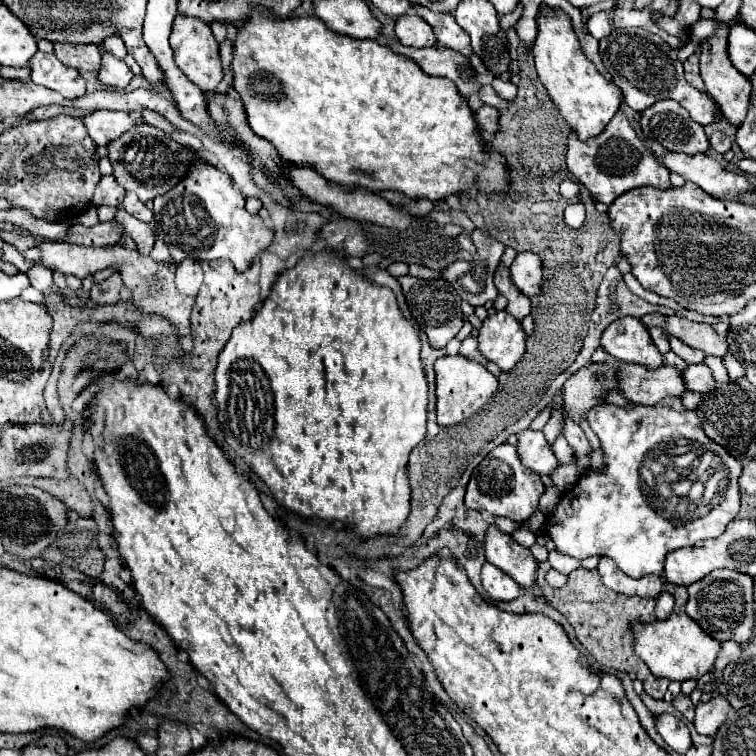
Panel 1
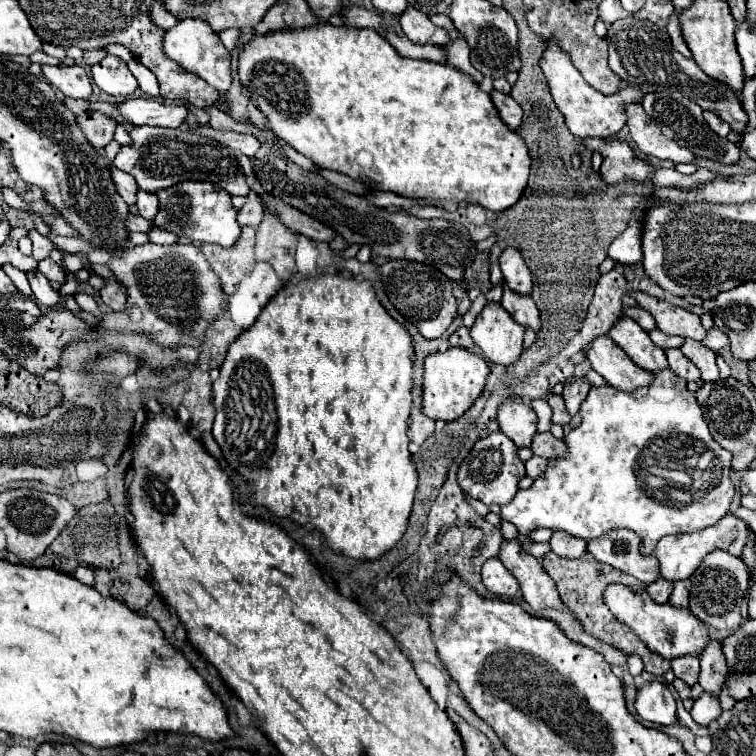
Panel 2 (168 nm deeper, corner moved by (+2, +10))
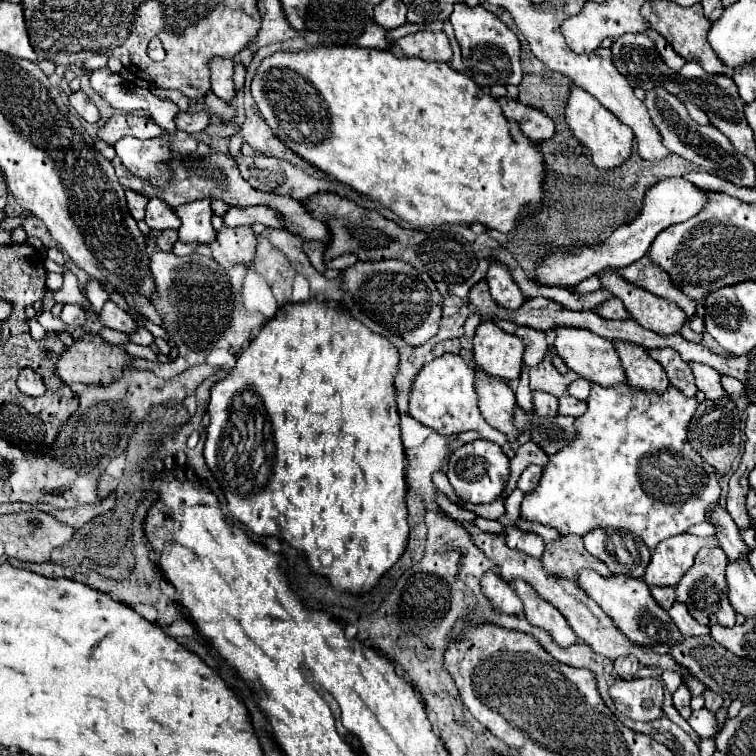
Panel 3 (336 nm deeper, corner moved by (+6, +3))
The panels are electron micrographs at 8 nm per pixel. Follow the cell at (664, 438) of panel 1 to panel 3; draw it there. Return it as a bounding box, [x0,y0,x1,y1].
[520,383,720,551]

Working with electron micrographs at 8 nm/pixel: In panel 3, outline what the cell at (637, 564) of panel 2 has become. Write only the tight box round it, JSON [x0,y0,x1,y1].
[584,529,650,579]

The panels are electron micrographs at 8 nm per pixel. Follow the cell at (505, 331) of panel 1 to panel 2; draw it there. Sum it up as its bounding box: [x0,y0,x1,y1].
[470,304,524,366]

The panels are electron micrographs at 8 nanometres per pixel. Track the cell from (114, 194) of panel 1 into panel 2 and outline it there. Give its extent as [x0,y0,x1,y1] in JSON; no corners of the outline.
[112,168,138,206]

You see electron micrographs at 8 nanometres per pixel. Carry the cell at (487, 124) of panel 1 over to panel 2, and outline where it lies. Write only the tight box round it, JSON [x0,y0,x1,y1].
[492,92,522,130]

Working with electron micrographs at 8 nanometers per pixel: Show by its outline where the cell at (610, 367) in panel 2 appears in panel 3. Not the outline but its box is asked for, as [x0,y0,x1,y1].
[554,327,626,387]

